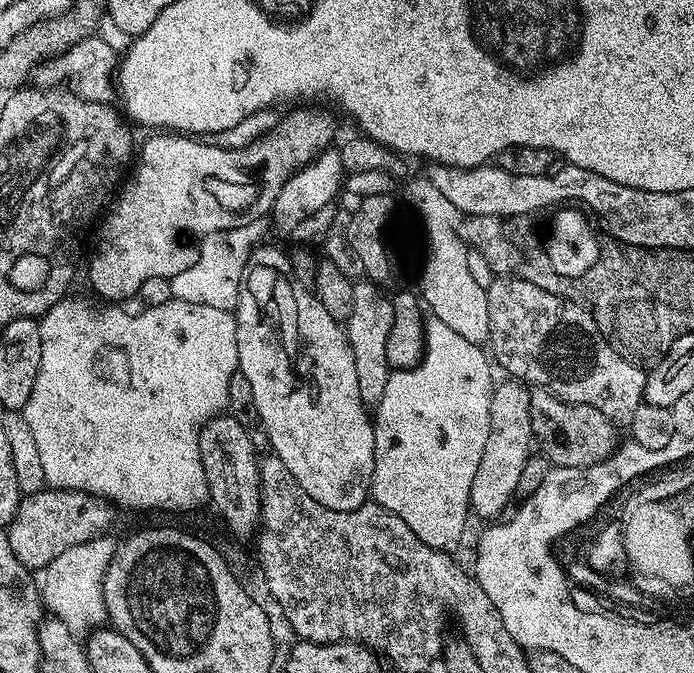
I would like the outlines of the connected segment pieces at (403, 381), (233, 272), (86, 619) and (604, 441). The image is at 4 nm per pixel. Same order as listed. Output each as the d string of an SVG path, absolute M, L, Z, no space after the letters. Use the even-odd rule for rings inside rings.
M429 315L424 322L424 357L412 368L393 371L386 382L386 391L382 393L379 404L374 408L374 474L372 475L371 499L380 504L386 511L393 512L426 546L441 550L451 549L451 544L460 540L464 532L464 523L470 519L470 486L473 485L474 474L477 473L478 462L481 461L482 450L485 449L486 438L490 433L490 404L494 389L490 356L481 345L466 342L462 334L457 334L434 315Z
M252 226L236 227L216 231L199 243L199 259L188 270L180 272L171 279L172 294L175 299L184 302L195 302L199 305L214 306L214 310L232 312L237 304L240 271L247 262L259 240L258 229Z
M105 534L82 546L70 546L70 550L58 554L42 570L44 577L39 577L38 587L43 607L48 608L55 619L61 620L75 634L88 634L105 623L104 579L106 570L116 553L117 541Z
M533 387L531 389L531 398L530 398L530 418L532 419L532 435L534 437L535 443L540 448L539 451L543 455L547 456L548 460L553 464L553 466L558 468L571 468L573 470L586 470L593 465L593 460L598 460L601 456L604 456L605 452L608 452L612 448L612 441L615 440L618 436L617 425L612 424L607 418L606 414L602 414L602 410L594 410L594 406L586 406L585 404L571 404L566 402L562 398L558 398L553 394L553 392L548 391L547 388L537 388Z

